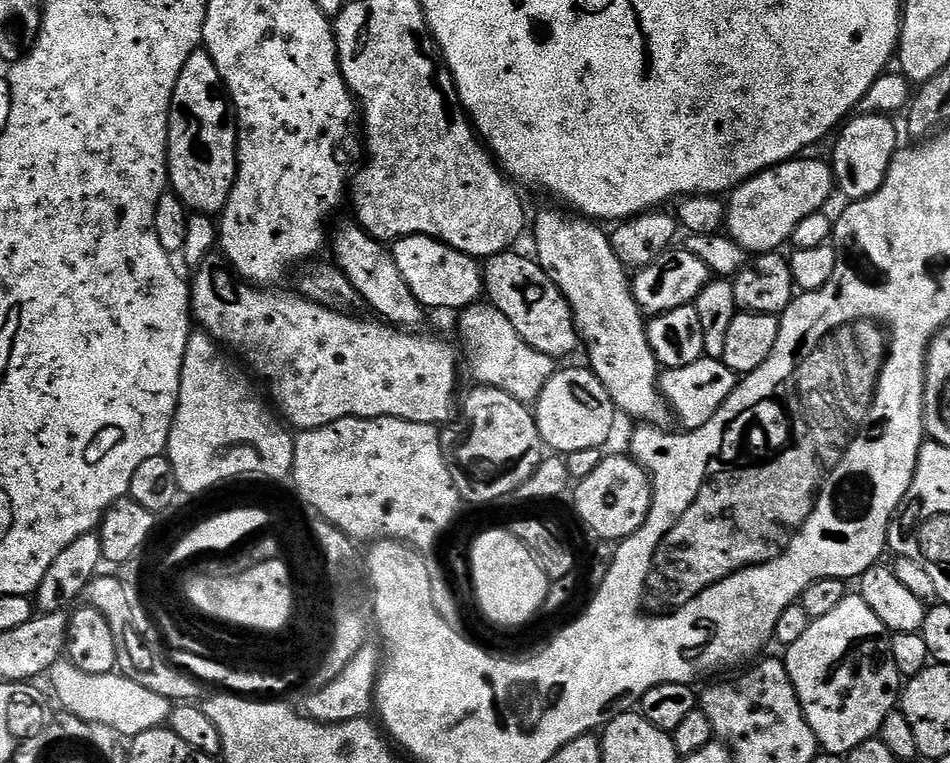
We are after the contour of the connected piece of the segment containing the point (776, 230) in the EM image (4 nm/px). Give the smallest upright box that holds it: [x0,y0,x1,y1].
[726,158,834,254]

